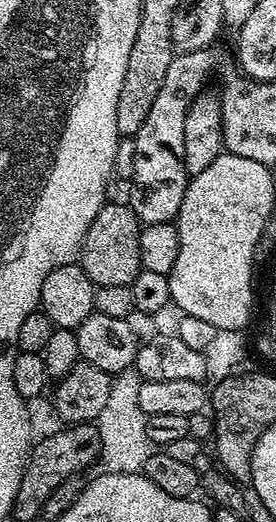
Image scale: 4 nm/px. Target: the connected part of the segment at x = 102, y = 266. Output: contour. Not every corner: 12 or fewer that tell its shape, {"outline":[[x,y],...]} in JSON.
{"outline":[[131,205],[100,207],[78,264],[92,285],[131,286],[142,223]]}

